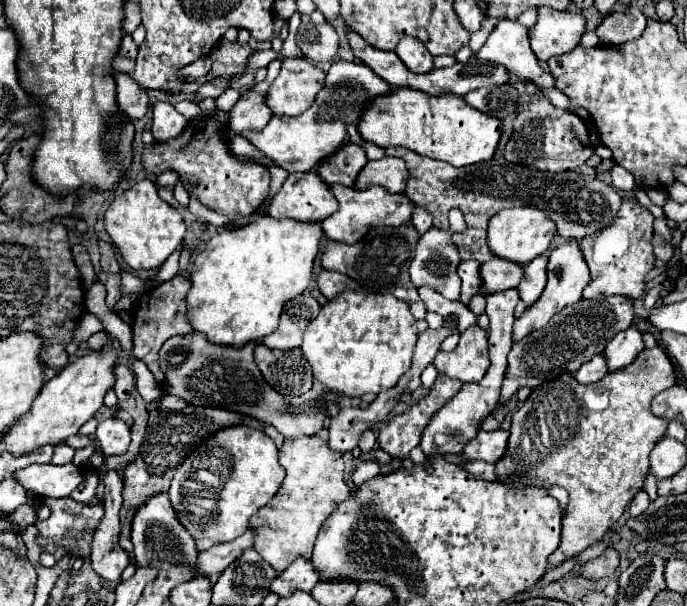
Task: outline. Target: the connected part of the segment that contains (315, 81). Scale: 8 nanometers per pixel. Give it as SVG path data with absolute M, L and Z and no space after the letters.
M286 58L274 84L270 86L266 104L272 114L302 114L324 86L324 72L308 60Z

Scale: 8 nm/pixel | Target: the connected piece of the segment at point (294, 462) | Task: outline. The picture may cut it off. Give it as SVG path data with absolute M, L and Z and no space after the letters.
M320 436L286 438L278 450L278 462L286 470L286 478L276 496L250 520L250 528L256 532L254 550L276 570L276 576L298 556L312 556L320 526L336 504L350 496L350 488L344 482L342 454L328 448L328 442Z

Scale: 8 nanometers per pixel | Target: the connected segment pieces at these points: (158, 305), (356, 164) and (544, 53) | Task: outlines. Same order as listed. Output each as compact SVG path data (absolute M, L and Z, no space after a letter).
M176 276L176 278L160 284L160 288L154 288L152 292L148 292L142 300L136 300L136 304L132 308L132 320L134 320L134 350L132 350L132 354L150 368L150 372L154 374L154 378L158 382L164 380L164 374L158 366L158 350L162 348L162 344L170 336L192 332L192 326L188 324L188 318L186 318L186 302L184 302L188 290L190 290L190 282Z
M346 142L340 150L336 150L328 160L324 160L318 166L318 176L326 184L344 184L344 186L354 186L354 180L368 162L366 152L362 146L356 146L352 142Z
M552 8L538 10L538 22L530 30L530 46L540 62L552 56L572 52L586 30L586 18L580 12L560 12Z

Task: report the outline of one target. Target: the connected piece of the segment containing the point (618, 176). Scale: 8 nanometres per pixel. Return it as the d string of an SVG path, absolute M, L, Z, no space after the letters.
M616 164L610 174L612 174L612 186L614 186L616 190L632 190L632 188L634 188L634 178L632 178L632 174L622 166Z

